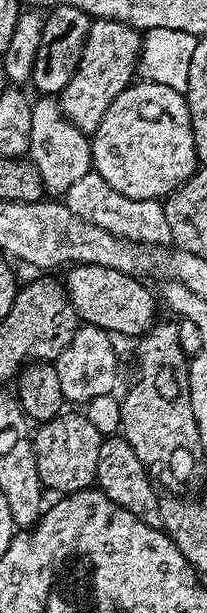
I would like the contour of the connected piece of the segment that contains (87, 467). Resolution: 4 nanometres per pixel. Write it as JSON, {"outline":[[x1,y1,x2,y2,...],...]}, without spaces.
{"outline":[[66,410,57,416,53,416,51,420,39,423,32,436,38,477,43,489,50,491,51,488,52,491,58,492,54,494,80,492,83,488,91,487,98,478,96,462,100,462,100,446,104,438,100,434,100,430,96,430,96,426,92,426,92,422,88,422,85,414,78,410,70,411,74,412]]}

